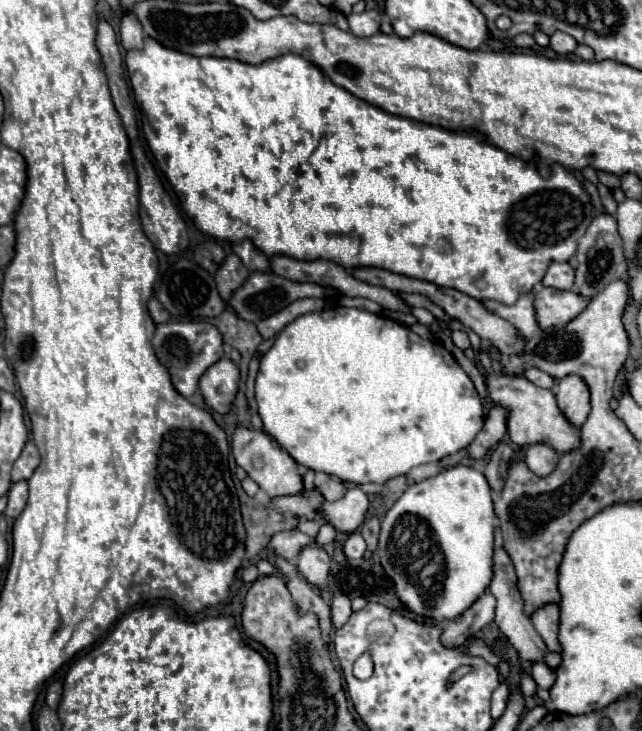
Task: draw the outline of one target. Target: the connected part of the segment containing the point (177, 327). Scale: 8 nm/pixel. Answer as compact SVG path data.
M170 321L170 323L162 323L162 325L156 327L152 345L154 345L158 361L168 369L174 389L184 397L190 397L198 389L198 379L202 377L202 373L210 365L220 361L222 355L224 355L222 341L220 341L220 331L208 321L186 321L186 323Z

